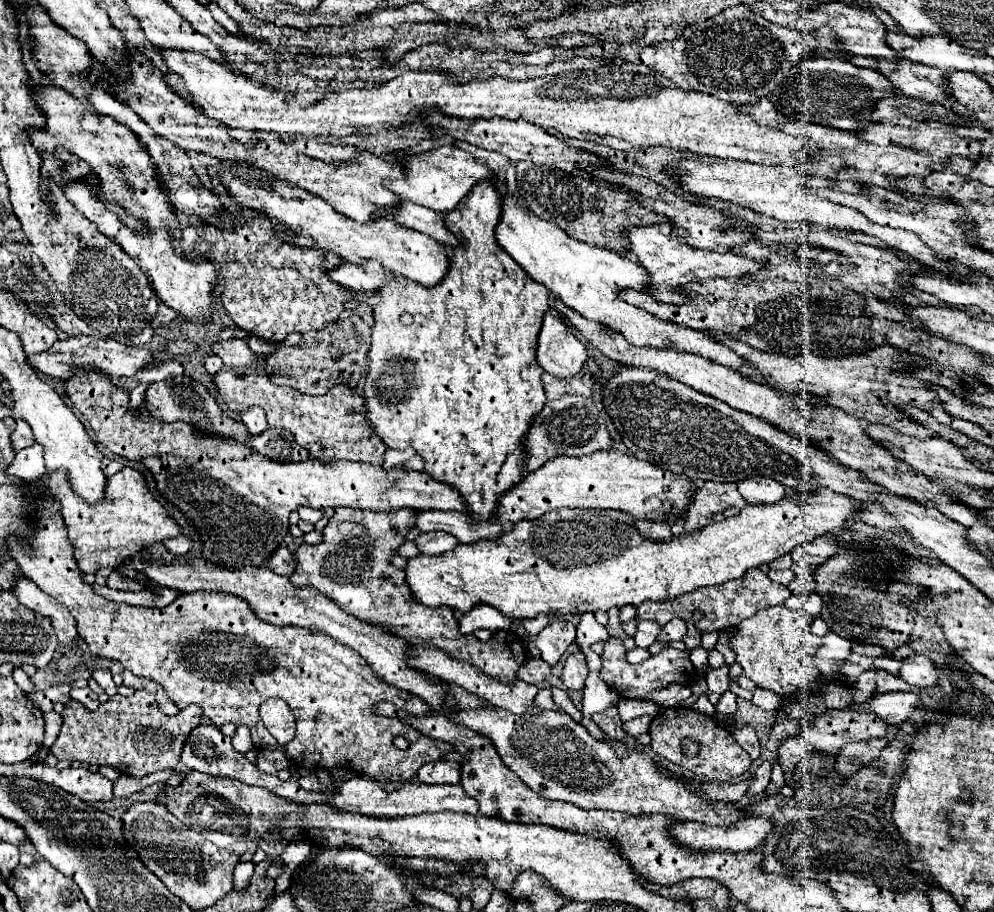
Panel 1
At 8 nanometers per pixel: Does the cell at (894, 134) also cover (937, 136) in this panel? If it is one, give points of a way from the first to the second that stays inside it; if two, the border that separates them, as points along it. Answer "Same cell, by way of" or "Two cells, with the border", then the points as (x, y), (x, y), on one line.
Same cell, by way of (916, 132)

